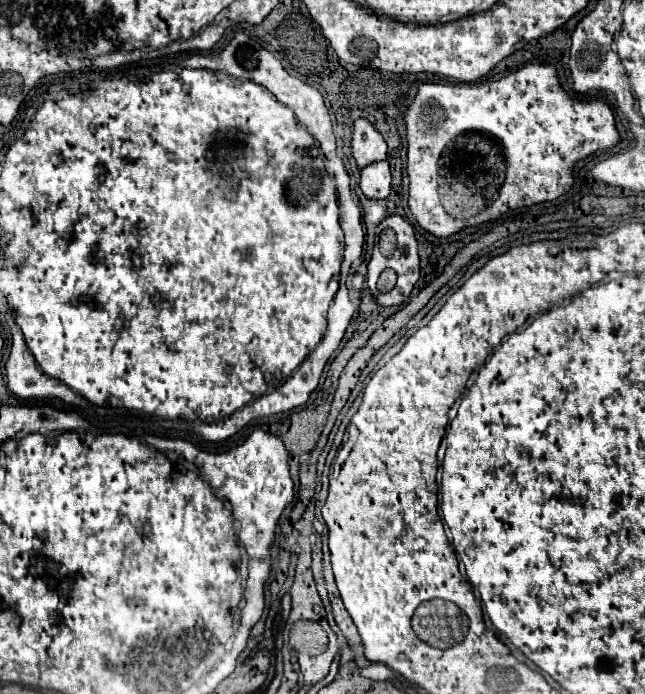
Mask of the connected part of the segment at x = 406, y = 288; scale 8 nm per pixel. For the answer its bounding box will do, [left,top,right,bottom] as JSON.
[366,214,420,304]

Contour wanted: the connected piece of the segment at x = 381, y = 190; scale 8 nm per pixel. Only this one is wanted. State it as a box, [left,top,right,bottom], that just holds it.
[360,160,390,198]

